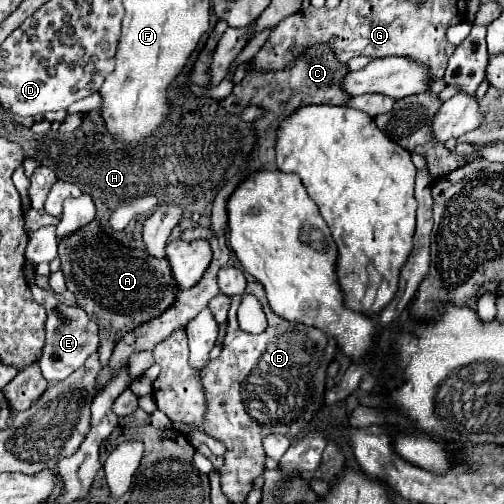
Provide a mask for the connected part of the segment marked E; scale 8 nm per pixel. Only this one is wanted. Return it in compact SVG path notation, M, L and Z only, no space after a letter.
M36 283L30 285L32 297L36 303L44 305L48 311L48 319L46 319L46 345L40 357L40 369L42 375L46 377L46 381L56 383L66 379L70 373L74 373L80 365L84 365L84 361L98 351L98 343L100 343L100 333L98 333L98 325L88 319L88 315L84 313L84 309L80 309L78 305L64 305L56 299L56 293L52 289L42 289Z

